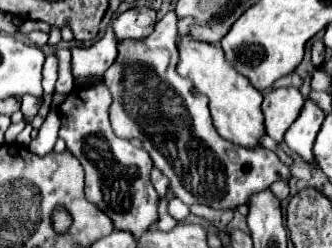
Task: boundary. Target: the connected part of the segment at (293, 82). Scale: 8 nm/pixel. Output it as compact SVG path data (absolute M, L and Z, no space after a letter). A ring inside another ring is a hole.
M293 72L293 74L289 74L285 78L279 78L277 82L273 82L271 88L279 88L279 86L295 86L295 88L299 88L301 84L303 84L303 78L297 72Z

